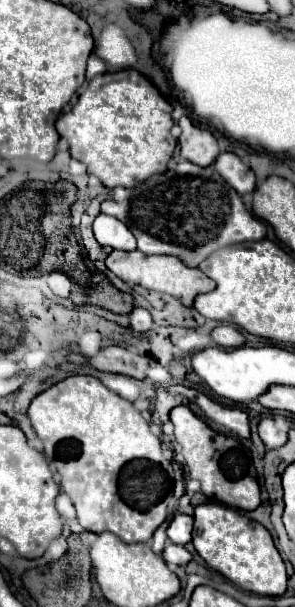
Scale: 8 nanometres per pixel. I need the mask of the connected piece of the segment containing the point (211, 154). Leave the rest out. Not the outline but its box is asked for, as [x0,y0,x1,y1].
[180,118,218,166]

